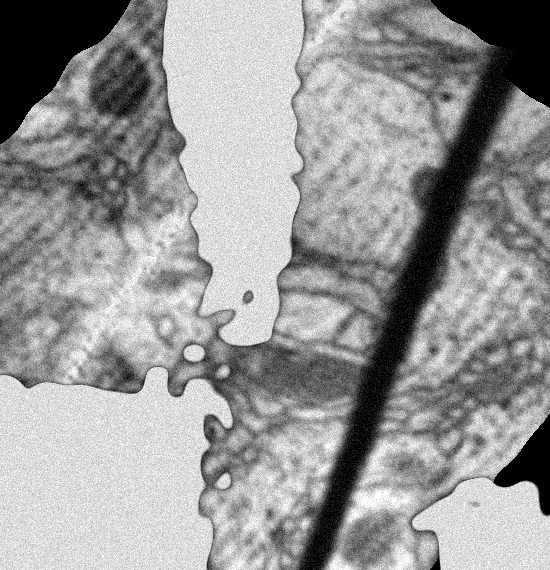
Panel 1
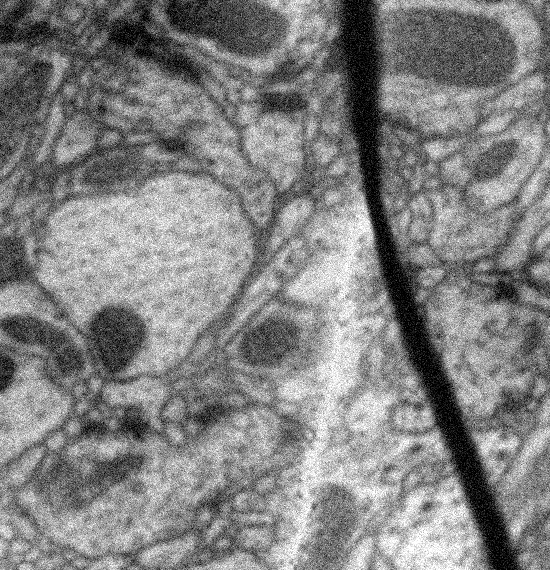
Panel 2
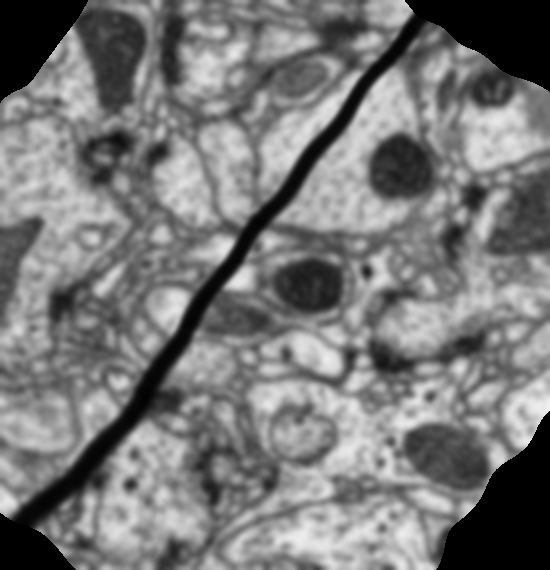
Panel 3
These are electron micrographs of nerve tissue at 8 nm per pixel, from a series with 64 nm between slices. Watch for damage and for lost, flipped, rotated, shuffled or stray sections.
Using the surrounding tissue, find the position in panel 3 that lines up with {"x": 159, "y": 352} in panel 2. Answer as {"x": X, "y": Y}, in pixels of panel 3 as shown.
{"x": 379, "y": 210}

